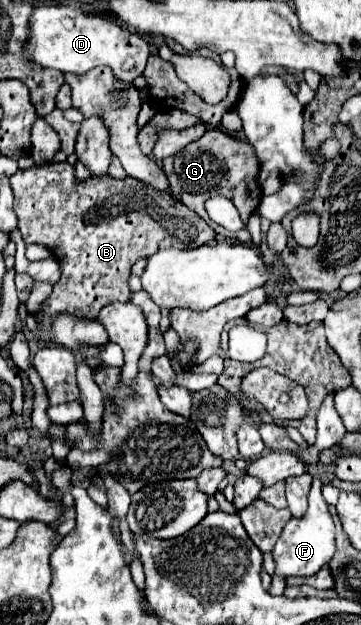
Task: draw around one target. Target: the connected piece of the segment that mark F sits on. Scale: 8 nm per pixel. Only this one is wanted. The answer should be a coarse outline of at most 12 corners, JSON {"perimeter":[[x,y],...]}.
{"perimeter":[[315,477],[307,513],[291,517],[273,549],[267,589],[315,575],[335,555],[335,525]]}

